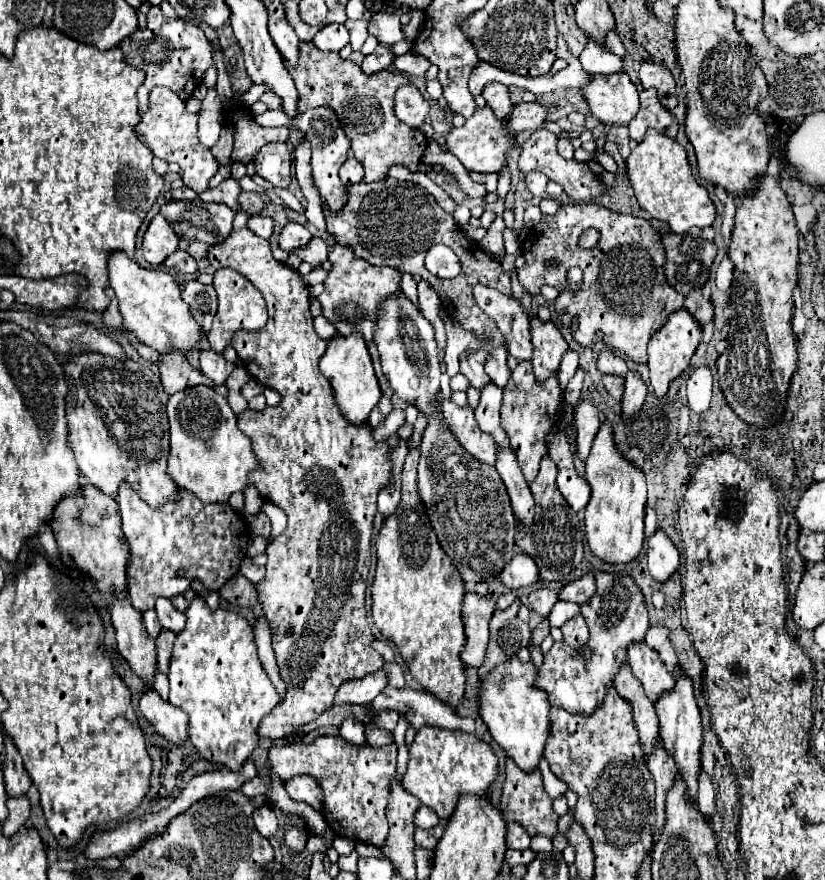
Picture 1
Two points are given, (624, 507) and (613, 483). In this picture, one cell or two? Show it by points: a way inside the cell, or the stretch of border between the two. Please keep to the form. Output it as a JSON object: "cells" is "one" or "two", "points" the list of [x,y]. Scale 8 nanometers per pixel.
{"cells":"one","points":[[617,496]]}

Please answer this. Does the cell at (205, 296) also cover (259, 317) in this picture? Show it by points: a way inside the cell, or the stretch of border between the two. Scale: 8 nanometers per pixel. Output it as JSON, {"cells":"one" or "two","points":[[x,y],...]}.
{"cells":"two","points":[[207,336],[211,331],[212,323],[215,319],[218,310],[217,295],[212,285]]}

